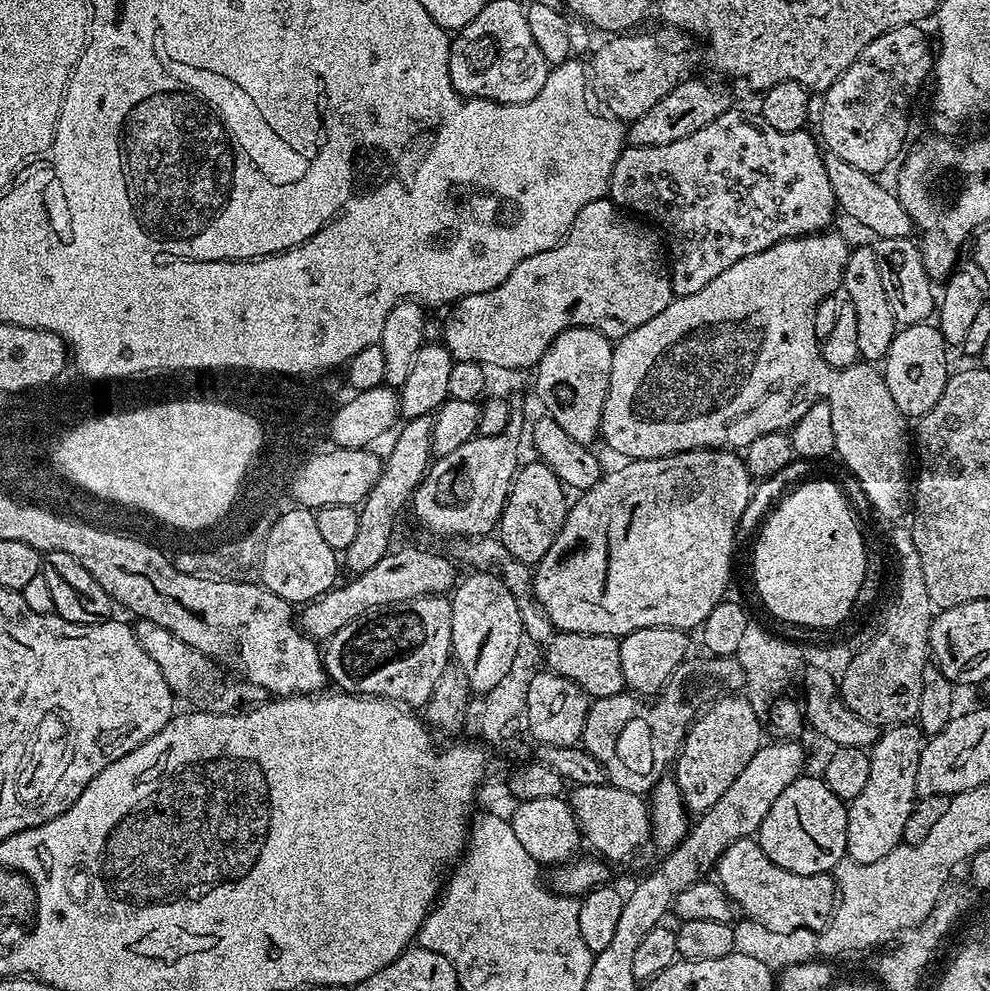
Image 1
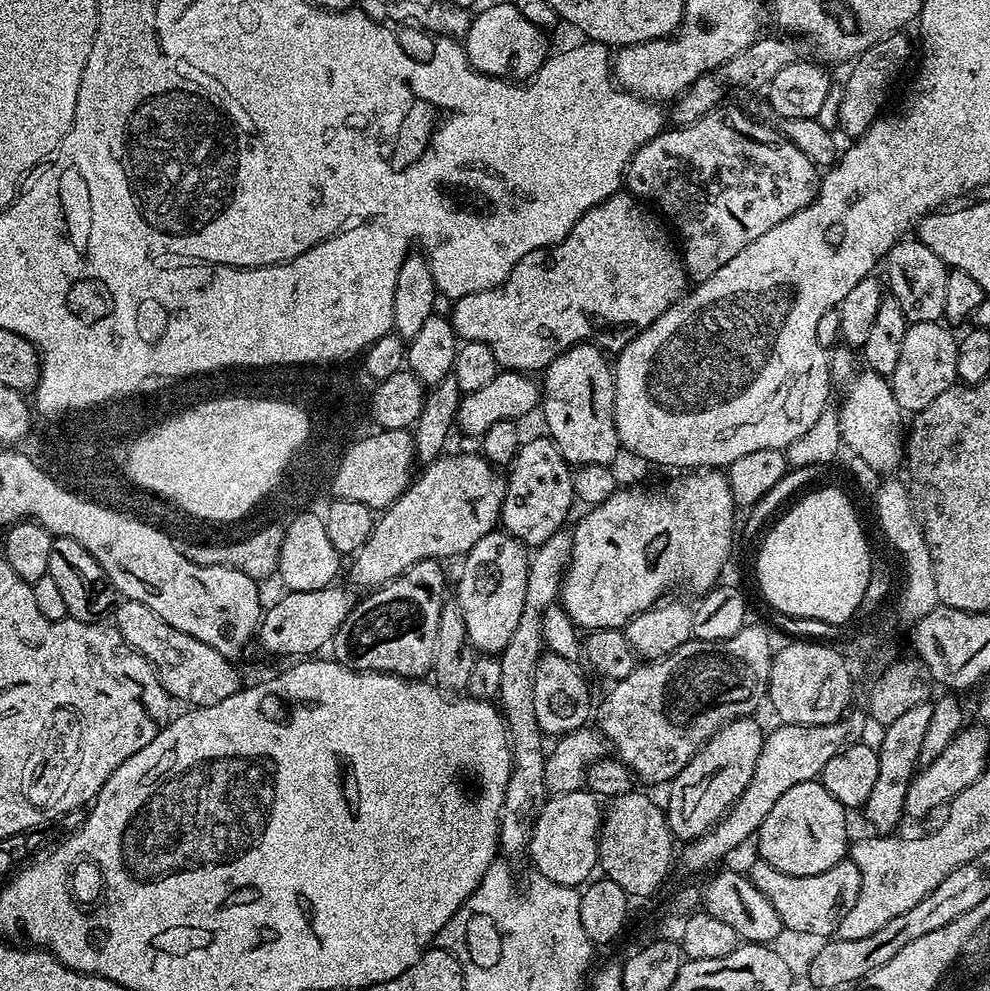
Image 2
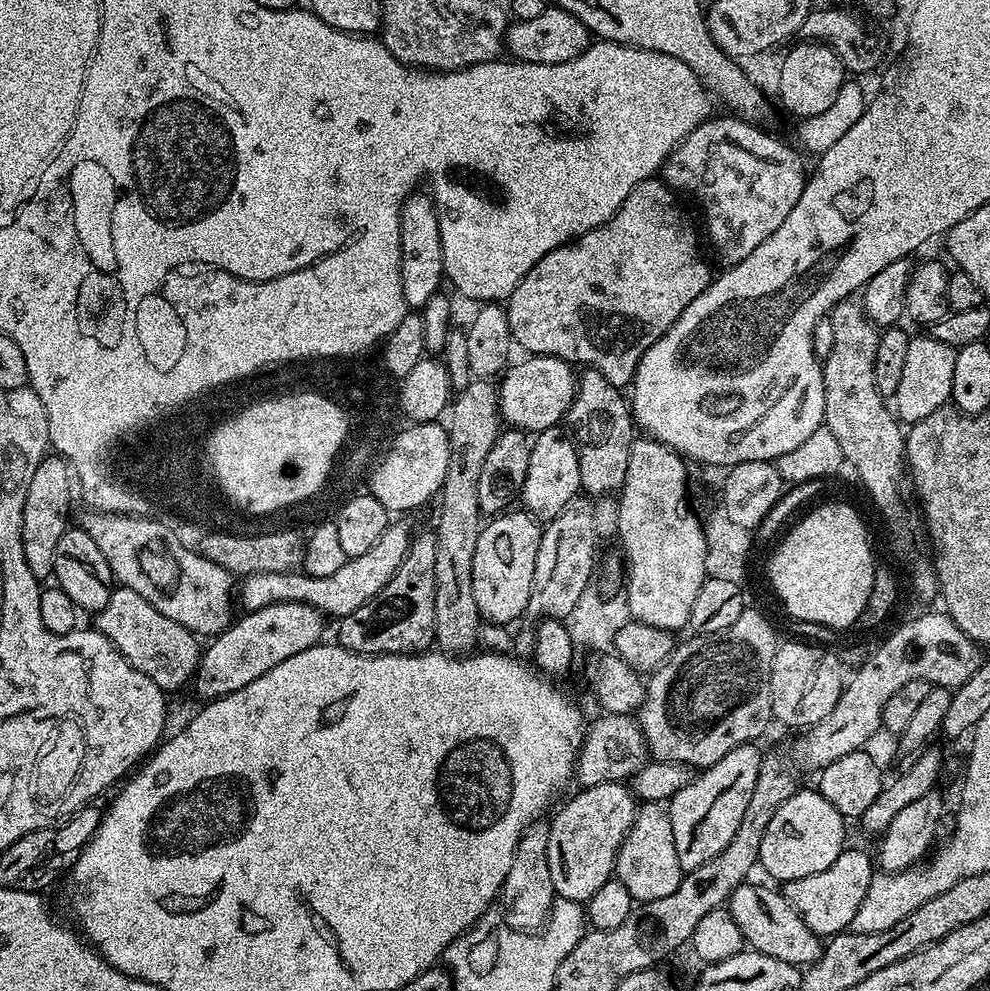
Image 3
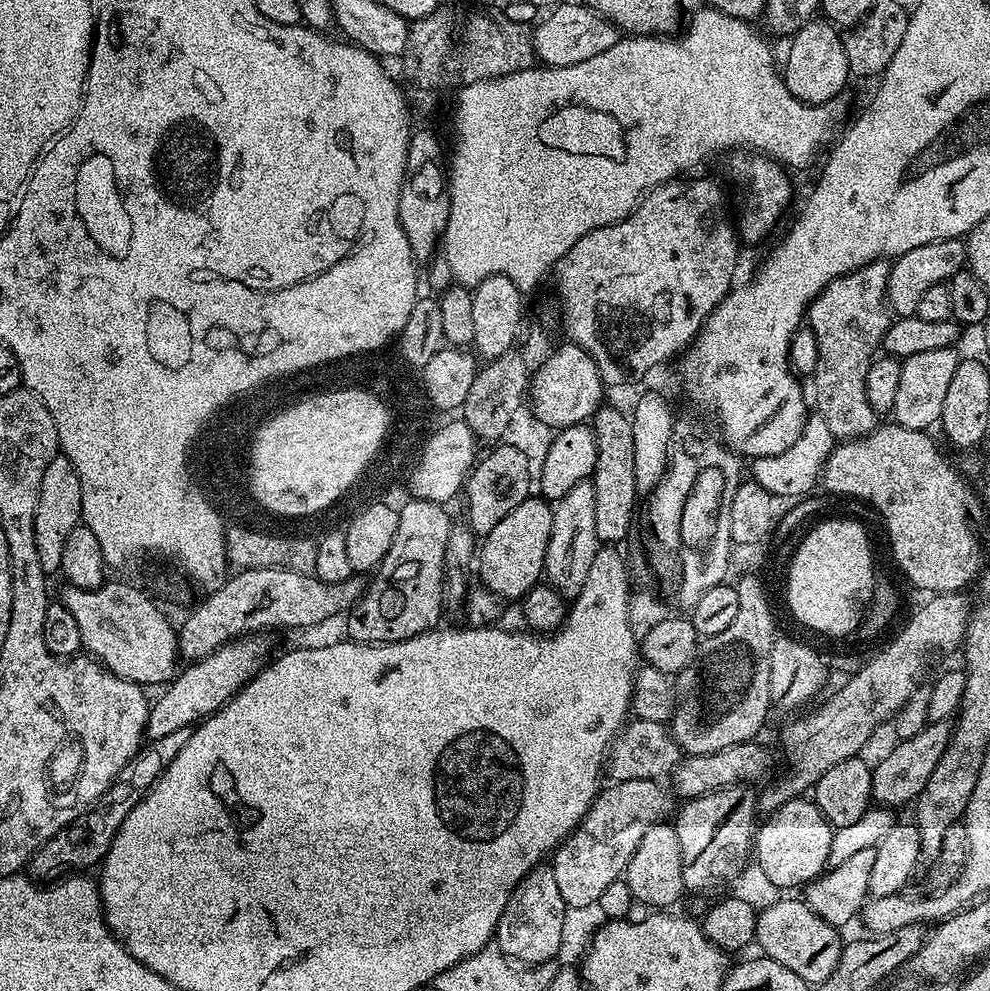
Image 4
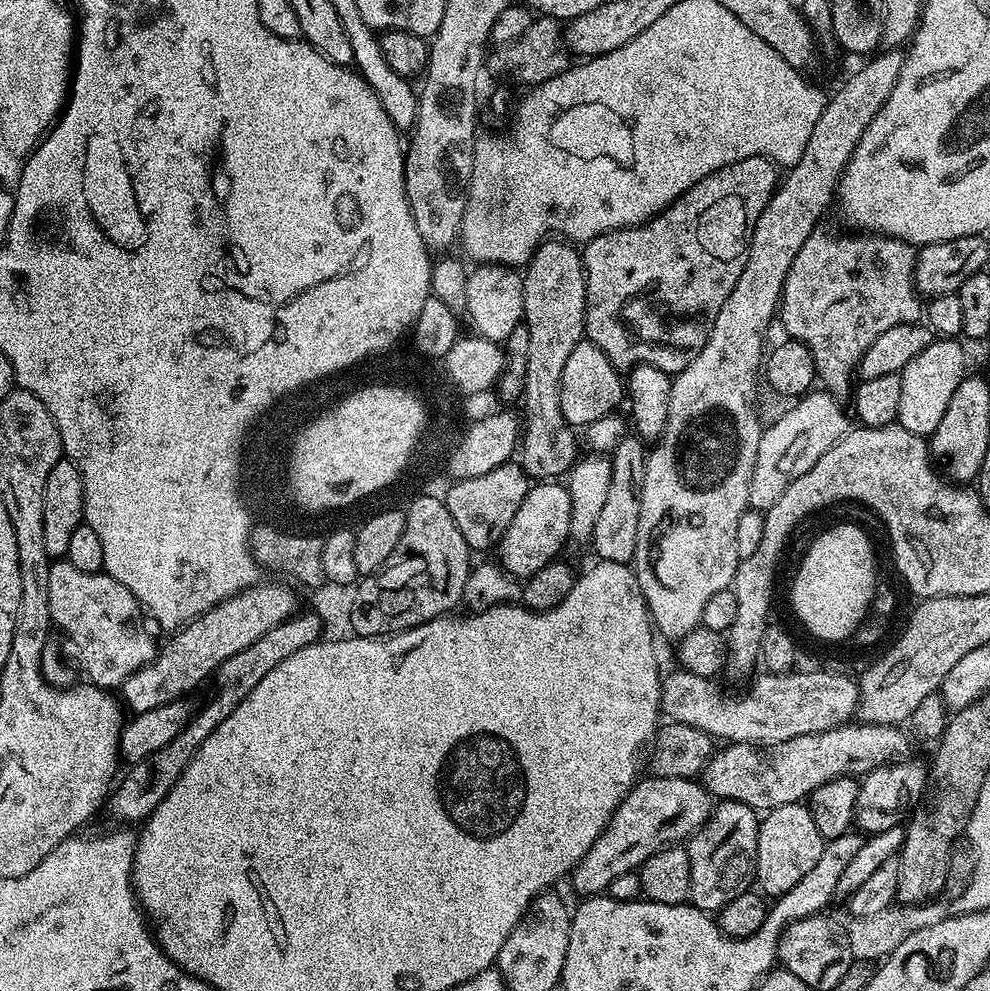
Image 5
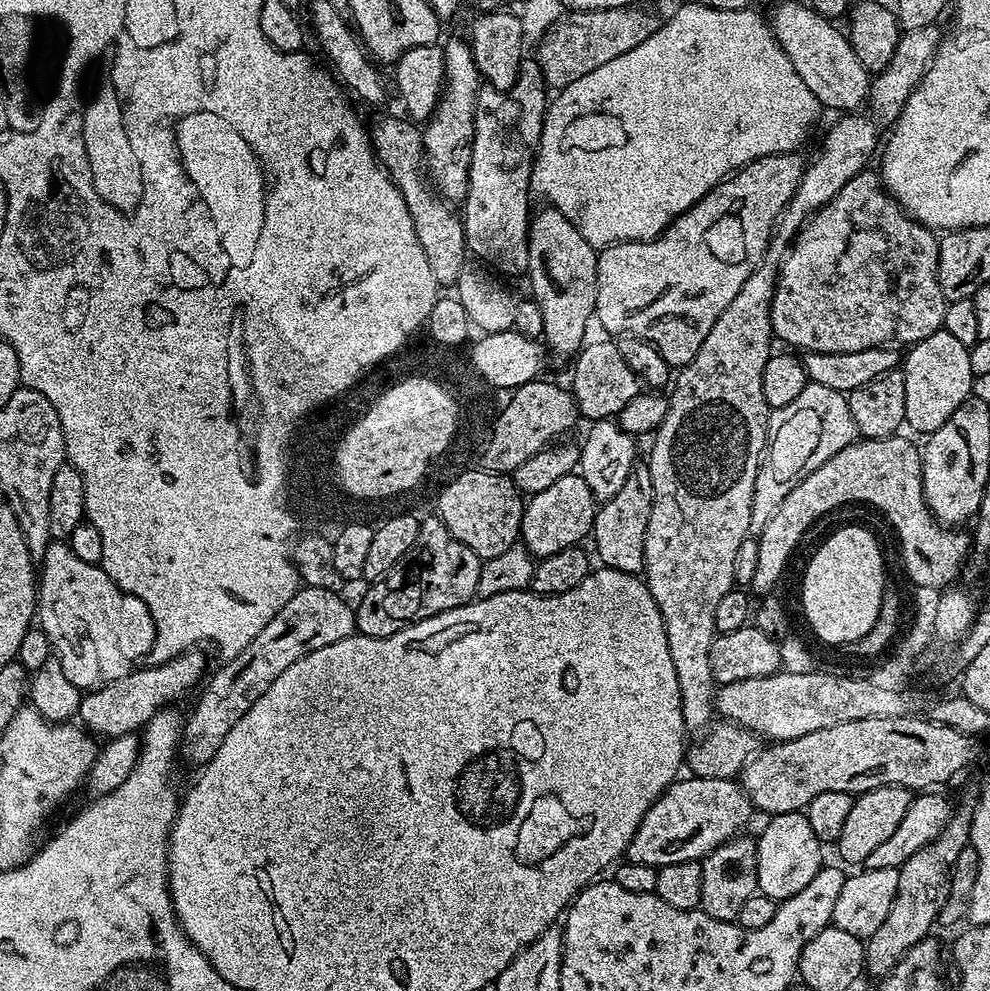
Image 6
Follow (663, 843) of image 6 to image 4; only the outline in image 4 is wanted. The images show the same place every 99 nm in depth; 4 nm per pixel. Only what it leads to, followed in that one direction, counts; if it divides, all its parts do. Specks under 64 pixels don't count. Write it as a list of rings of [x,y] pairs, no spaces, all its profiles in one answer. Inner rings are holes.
[[[622,780],[610,786],[597,793],[591,810],[552,856],[551,869],[560,895],[573,911],[597,905],[603,891],[628,868],[630,858],[646,832],[652,825],[663,823],[675,809],[672,794],[655,780]]]

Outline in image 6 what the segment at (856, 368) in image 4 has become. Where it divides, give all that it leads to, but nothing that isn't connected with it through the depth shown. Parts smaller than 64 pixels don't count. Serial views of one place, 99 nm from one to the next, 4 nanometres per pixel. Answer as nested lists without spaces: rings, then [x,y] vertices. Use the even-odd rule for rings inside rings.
[[[875,171],[859,172],[826,206],[822,206],[804,223],[804,227],[796,234],[792,241],[776,277],[776,289],[772,299],[772,330],[777,341],[785,340],[788,345],[804,352],[825,352],[826,354],[846,354],[854,350],[866,350],[888,346],[895,342],[897,345],[911,346],[922,338],[930,338],[930,334],[941,331],[944,326],[945,298],[938,282],[938,258],[940,257],[940,241],[933,229],[920,224],[908,215],[891,196],[888,195],[879,175]]]

